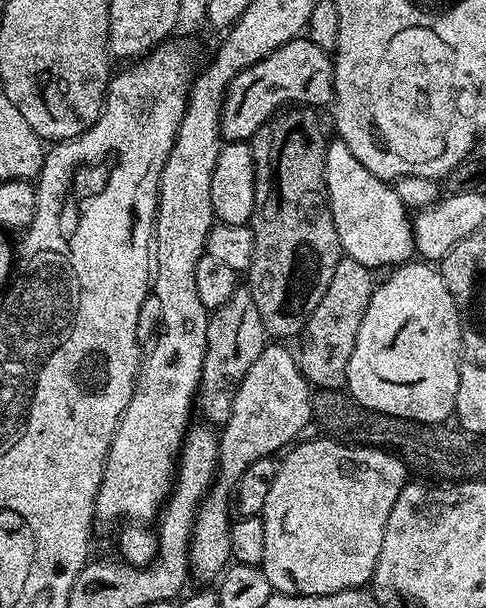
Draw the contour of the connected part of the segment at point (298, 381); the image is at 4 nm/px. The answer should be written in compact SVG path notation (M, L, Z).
M268 343L257 362L249 366L249 374L245 374L237 398L233 398L229 422L221 428L217 475L195 510L191 541L187 543L187 566L190 579L200 580L203 586L214 585L232 563L229 534L233 523L233 493L241 474L245 474L253 462L266 456L274 457L275 452L282 453L313 420L312 385L303 377L296 353L279 344L282 343Z

